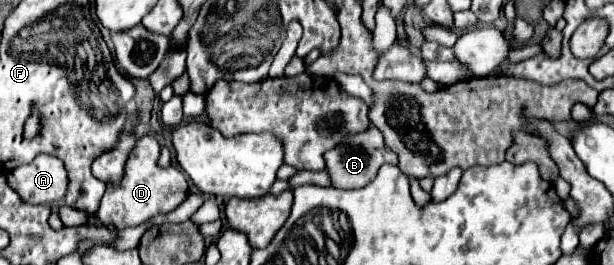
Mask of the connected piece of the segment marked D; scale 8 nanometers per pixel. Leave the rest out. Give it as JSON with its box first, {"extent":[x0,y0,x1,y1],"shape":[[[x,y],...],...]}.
{"extent":[97,138,187,230],"shape":[[[141,138],[137,146],[129,152],[129,158],[125,162],[125,174],[121,182],[109,182],[105,196],[101,198],[101,206],[97,210],[97,218],[105,224],[115,224],[119,230],[127,226],[139,226],[145,220],[153,218],[155,214],[167,214],[175,210],[185,198],[187,198],[187,178],[181,170],[175,166],[161,170],[157,168],[159,158],[159,142],[155,138]]]}

